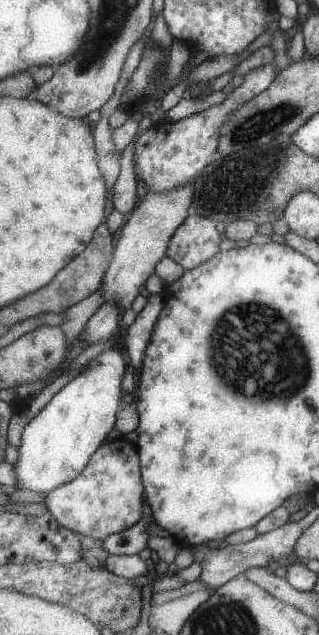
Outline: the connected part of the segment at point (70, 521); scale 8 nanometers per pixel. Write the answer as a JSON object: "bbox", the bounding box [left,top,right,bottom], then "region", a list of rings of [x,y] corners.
{"bbox":[45,436,145,540],"region":[[[125,436],[102,444],[90,458],[90,462],[79,472],[79,476],[59,486],[46,496],[45,503],[57,516],[57,520],[77,534],[105,540],[112,534],[131,528],[141,520],[145,486],[139,472],[137,446]]]}

